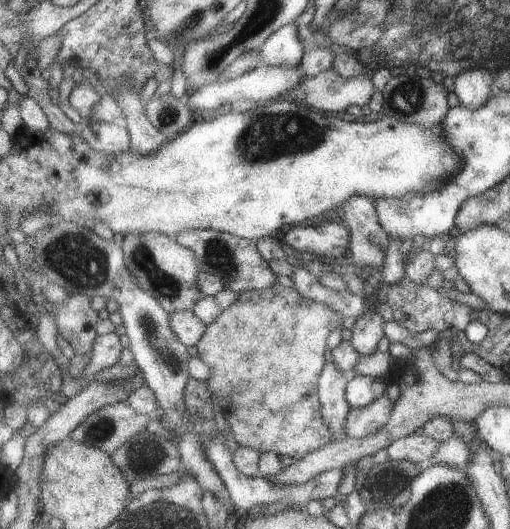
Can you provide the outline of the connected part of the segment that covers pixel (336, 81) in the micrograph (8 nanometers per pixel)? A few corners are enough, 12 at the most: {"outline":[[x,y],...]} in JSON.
{"outline":[[329,69],[285,95],[335,113],[370,104],[370,71],[348,79]]}

